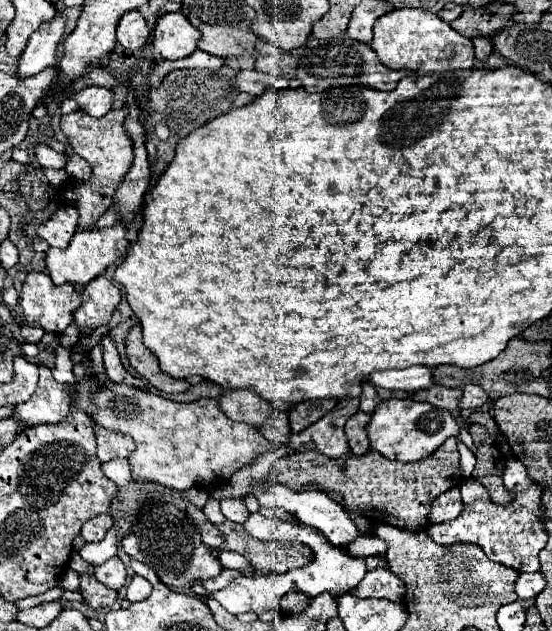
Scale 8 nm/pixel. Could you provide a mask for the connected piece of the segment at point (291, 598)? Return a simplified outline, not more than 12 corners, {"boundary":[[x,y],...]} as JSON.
{"boundary":[[290,591],[282,599],[282,611],[296,613],[310,605],[310,595]]}

